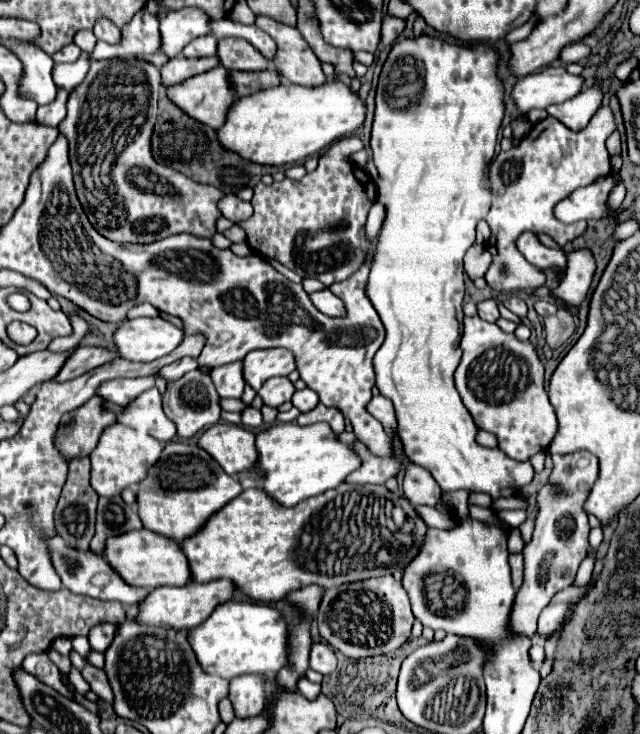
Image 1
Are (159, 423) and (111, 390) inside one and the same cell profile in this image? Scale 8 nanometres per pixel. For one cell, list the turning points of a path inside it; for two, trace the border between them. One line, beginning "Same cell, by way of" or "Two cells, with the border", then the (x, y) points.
Two cells, with the border (118, 412), (122, 411), (127, 404), (132, 403), (144, 391), (149, 391), (156, 386)

